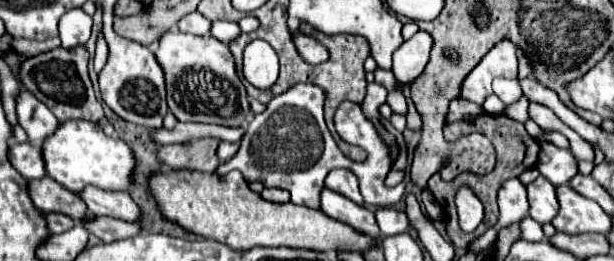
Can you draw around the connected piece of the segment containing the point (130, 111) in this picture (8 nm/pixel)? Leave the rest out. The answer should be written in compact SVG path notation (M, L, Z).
M104 17L102 33L108 43L108 61L100 71L100 93L104 103L116 115L120 115L130 123L144 125L148 129L160 129L162 119L168 113L168 105L166 105L164 71L156 61L156 55L148 47L120 37L112 29L112 17Z

